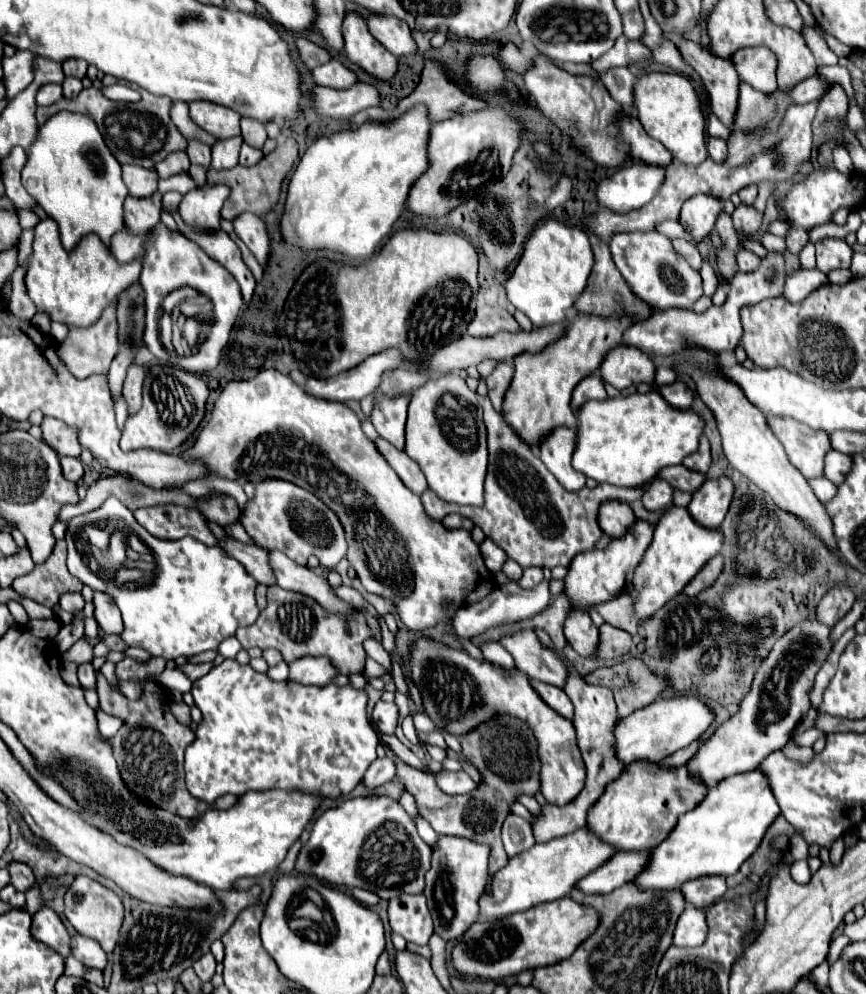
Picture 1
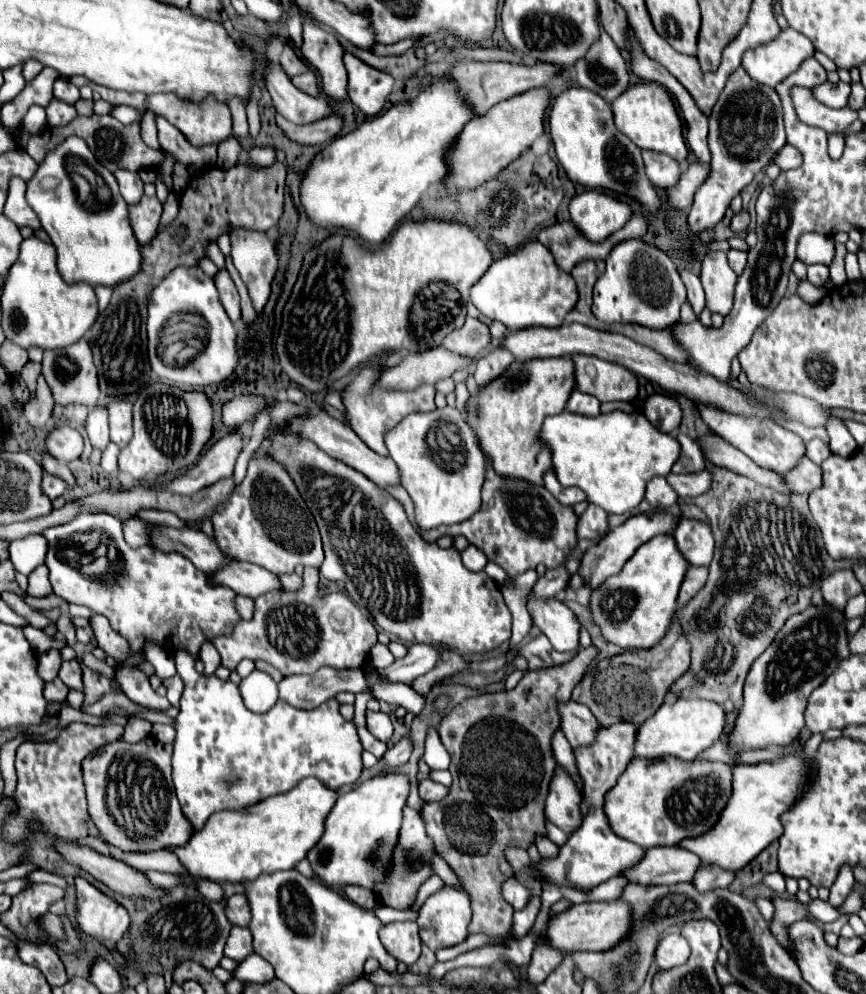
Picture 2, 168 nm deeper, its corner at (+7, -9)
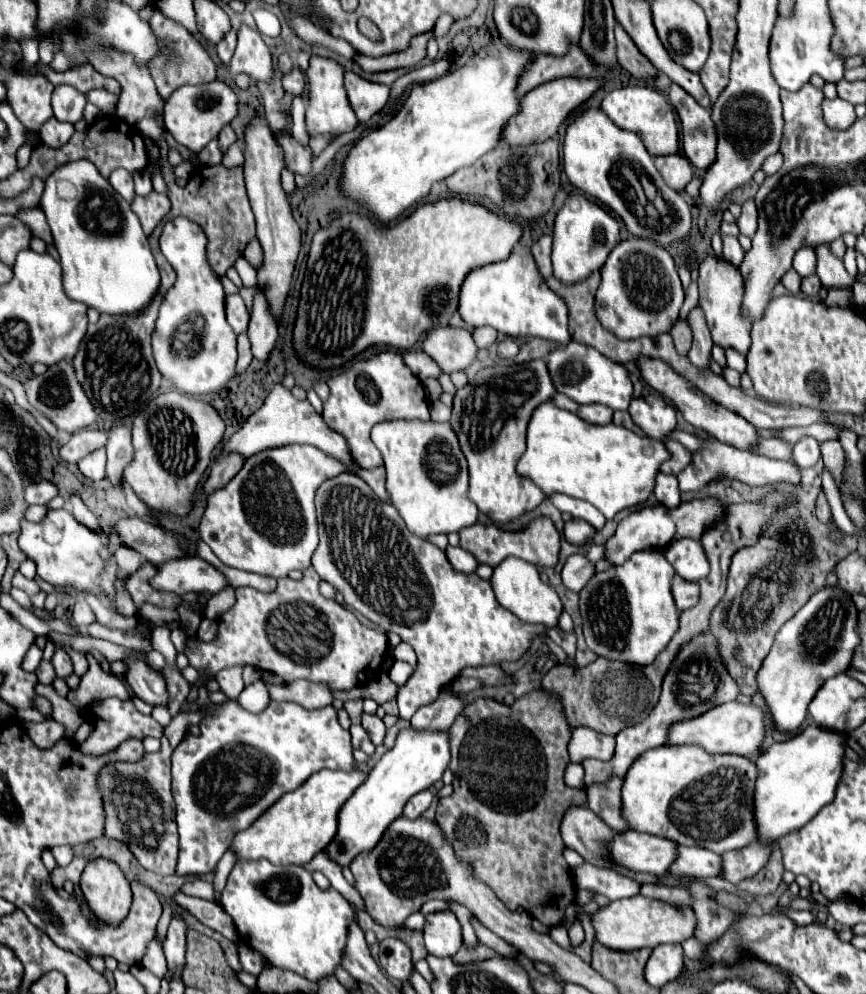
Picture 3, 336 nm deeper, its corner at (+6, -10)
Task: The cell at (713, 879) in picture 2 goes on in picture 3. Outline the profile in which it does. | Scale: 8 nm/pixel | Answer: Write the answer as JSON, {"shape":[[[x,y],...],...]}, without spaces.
{"shape":[[[755,842],[741,850],[725,852],[725,856],[721,856],[723,858],[721,878],[731,884],[739,884],[741,880],[755,876],[765,866],[769,852],[771,852],[771,846],[755,844]]]}

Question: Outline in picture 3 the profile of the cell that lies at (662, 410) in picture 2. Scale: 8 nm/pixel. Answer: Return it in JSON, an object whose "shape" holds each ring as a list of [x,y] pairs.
{"shape":[[[661,394],[635,398],[629,406],[633,422],[653,440],[669,436],[677,426],[677,410]]]}

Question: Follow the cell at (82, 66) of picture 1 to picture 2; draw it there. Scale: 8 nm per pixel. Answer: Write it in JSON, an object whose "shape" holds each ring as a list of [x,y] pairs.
{"shape":[[[58,77],[56,83],[54,83],[54,97],[56,97],[58,101],[64,101],[64,103],[68,103],[68,105],[74,105],[74,103],[80,99],[80,91],[78,91],[78,87],[74,87],[72,83],[68,83],[66,79]]]}

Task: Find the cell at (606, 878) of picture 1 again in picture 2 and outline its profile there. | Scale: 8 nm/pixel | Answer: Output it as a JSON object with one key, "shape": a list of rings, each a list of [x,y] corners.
{"shape":[[[652,847],[646,851],[640,865],[624,875],[640,885],[674,885],[692,881],[702,861],[682,847]]]}

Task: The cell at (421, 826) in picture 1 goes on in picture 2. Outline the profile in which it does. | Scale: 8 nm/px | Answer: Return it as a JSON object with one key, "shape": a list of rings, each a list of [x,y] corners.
{"shape":[[[434,855],[434,857],[432,857],[432,867],[434,867],[434,873],[436,873],[444,883],[448,883],[450,887],[460,887],[454,871],[448,867],[448,863],[446,863],[440,855]]]}

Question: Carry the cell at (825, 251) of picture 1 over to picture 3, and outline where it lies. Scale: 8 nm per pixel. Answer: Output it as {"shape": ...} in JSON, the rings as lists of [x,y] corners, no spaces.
{"shape":[[[817,274],[803,278],[801,290],[803,290],[807,296],[817,296],[817,294],[819,294],[819,290],[821,290],[821,280],[817,280]]]}

